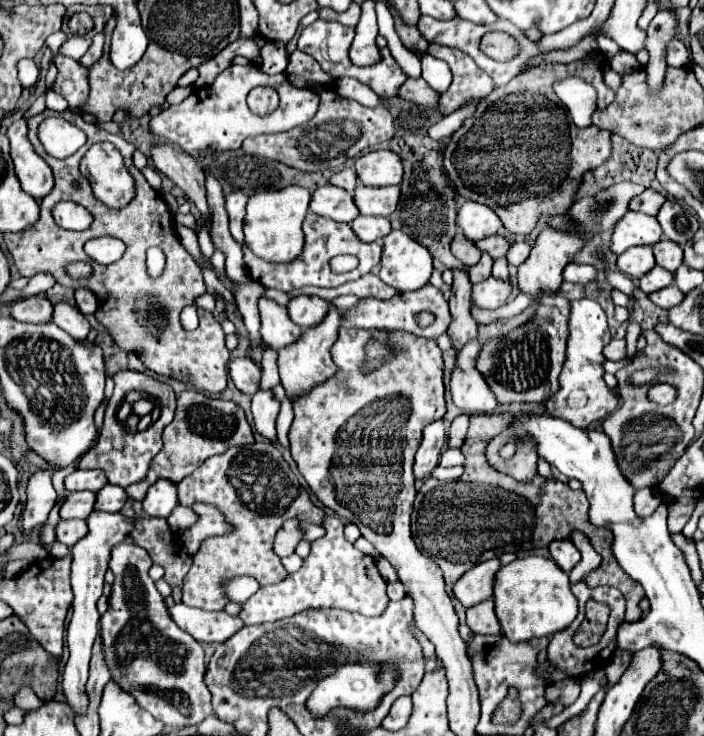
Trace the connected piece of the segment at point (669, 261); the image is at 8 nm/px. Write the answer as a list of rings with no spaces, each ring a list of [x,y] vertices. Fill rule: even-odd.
[[[664,237],[654,245],[654,257],[656,257],[656,265],[674,273],[682,265],[682,247]]]

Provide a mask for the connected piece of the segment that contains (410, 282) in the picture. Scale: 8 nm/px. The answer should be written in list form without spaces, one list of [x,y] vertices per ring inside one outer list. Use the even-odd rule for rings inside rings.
[[[390,231],[384,237],[380,279],[396,291],[416,291],[432,275],[432,257],[424,245],[402,231]]]

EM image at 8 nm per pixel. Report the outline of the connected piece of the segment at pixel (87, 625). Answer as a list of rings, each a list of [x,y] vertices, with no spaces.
[[[94,511],[86,519],[86,523],[88,523],[88,533],[72,547],[72,591],[74,591],[72,609],[74,609],[74,615],[68,625],[68,635],[66,635],[70,657],[68,657],[68,663],[62,673],[62,689],[66,695],[66,703],[74,711],[74,717],[86,715],[86,709],[88,709],[88,697],[86,697],[88,663],[90,663],[92,645],[94,645],[94,639],[98,633],[98,621],[100,621],[100,615],[96,611],[96,601],[102,595],[104,573],[108,571],[110,551],[112,551],[112,547],[116,547],[118,543],[122,543],[130,535],[130,531],[134,527],[134,519],[124,517],[120,513]]]

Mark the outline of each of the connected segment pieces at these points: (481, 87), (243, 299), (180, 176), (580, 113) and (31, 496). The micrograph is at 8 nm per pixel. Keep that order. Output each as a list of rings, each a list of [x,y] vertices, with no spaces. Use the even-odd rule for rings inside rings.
[[[432,43],[430,47],[430,55],[444,59],[452,71],[452,85],[446,93],[442,93],[440,97],[440,113],[442,115],[450,115],[452,111],[460,109],[468,99],[472,97],[486,97],[494,83],[492,79],[474,63],[472,57],[460,53],[458,49],[452,47],[442,47]]]
[[[260,283],[238,285],[238,289],[236,289],[236,305],[238,305],[238,311],[242,313],[242,319],[244,319],[244,325],[248,331],[248,339],[250,339],[250,359],[258,367],[262,367],[260,359],[262,359],[262,351],[264,351],[262,337],[260,337],[260,315],[258,315],[258,307],[256,307],[256,301],[260,295],[264,295],[264,287]]]
[[[158,145],[152,149],[152,163],[160,173],[170,177],[186,193],[188,199],[194,201],[198,211],[206,217],[206,227],[210,231],[212,213],[206,201],[206,179],[196,161],[180,149],[174,149],[170,145]]]
[[[568,77],[554,83],[554,91],[560,101],[570,109],[572,121],[578,127],[592,125],[592,113],[596,111],[596,89],[580,77]]]
[[[52,471],[34,473],[28,481],[26,507],[22,513],[22,531],[30,533],[34,527],[46,523],[48,513],[56,505],[56,491],[52,487]]]

